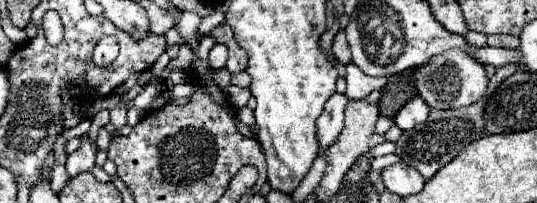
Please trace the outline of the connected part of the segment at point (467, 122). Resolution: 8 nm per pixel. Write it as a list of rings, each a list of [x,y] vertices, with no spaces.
[[[506,64],[502,68],[496,70],[494,78],[490,78],[486,94],[460,110],[430,110],[430,116],[424,124],[418,124],[414,130],[404,132],[400,136],[400,140],[396,142],[396,154],[402,158],[402,162],[414,166],[426,180],[432,178],[444,164],[448,164],[452,158],[456,158],[470,142],[478,140],[484,136],[484,108],[486,102],[490,98],[490,94],[494,94],[494,90],[514,72],[518,70],[518,64]]]

